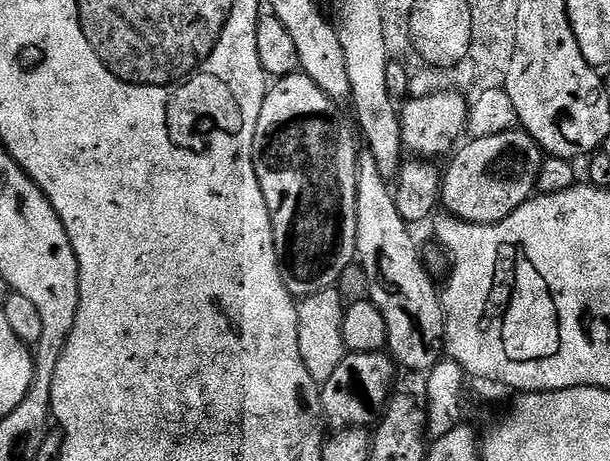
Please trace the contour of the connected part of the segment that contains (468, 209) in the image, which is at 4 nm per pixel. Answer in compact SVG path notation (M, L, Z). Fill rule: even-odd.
M520 127L487 138L470 139L468 143L462 143L456 149L458 152L454 154L449 169L444 169L440 203L448 215L463 222L503 222L503 218L519 210L519 206L532 200L537 192L537 175L543 159L541 147Z

